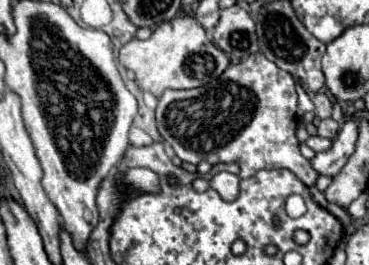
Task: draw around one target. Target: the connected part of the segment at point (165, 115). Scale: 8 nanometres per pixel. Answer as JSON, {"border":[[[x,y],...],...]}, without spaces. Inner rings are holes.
{"border":[[[254,53],[252,57],[240,61],[238,65],[228,65],[228,69],[204,87],[174,91],[168,89],[156,107],[156,123],[158,131],[174,149],[174,153],[188,163],[200,163],[202,159],[216,163],[236,163],[240,167],[240,177],[252,177],[260,169],[290,169],[298,175],[302,183],[308,187],[316,185],[318,173],[312,169],[310,161],[302,157],[300,143],[296,139],[296,123],[298,123],[298,99],[296,99],[296,83],[288,71],[282,71],[276,63],[268,61],[262,53]]]}

